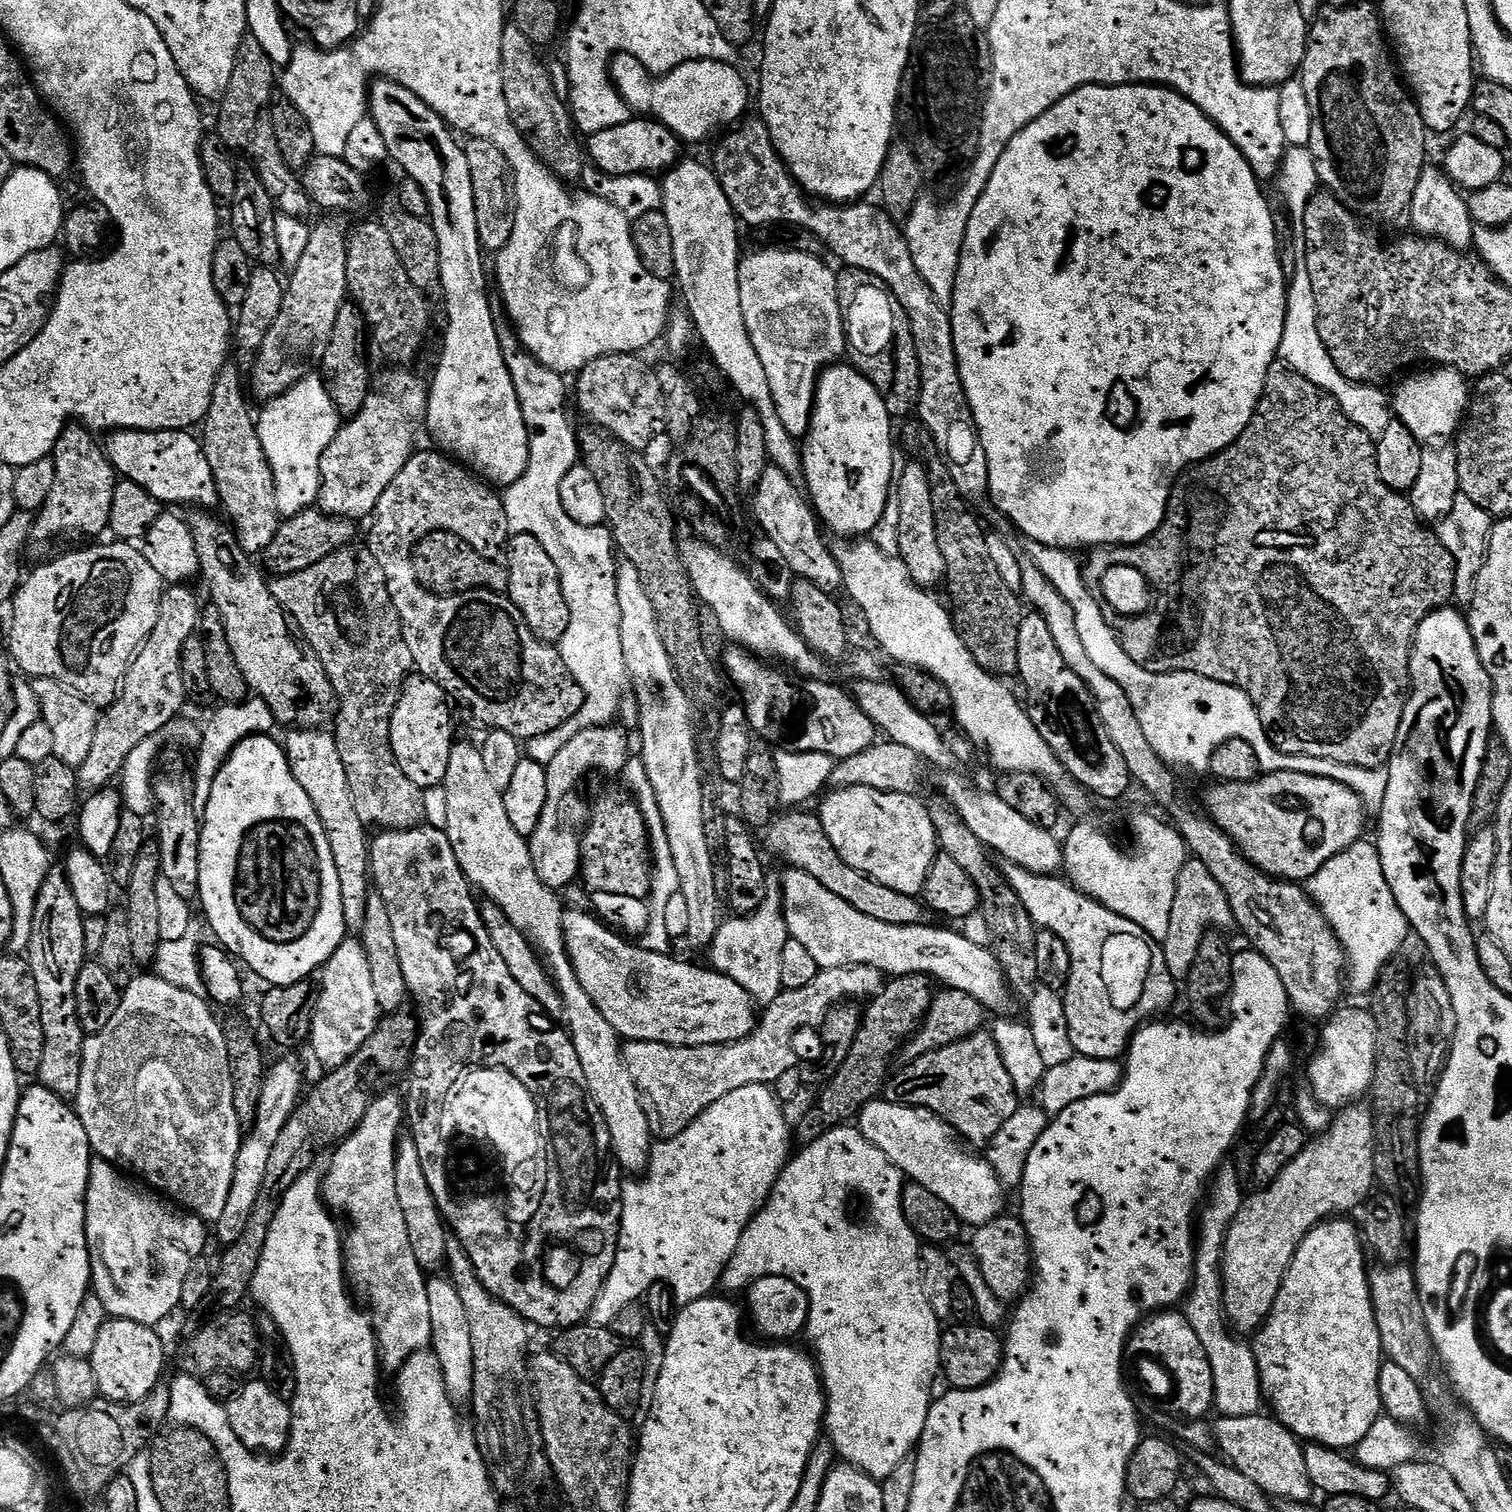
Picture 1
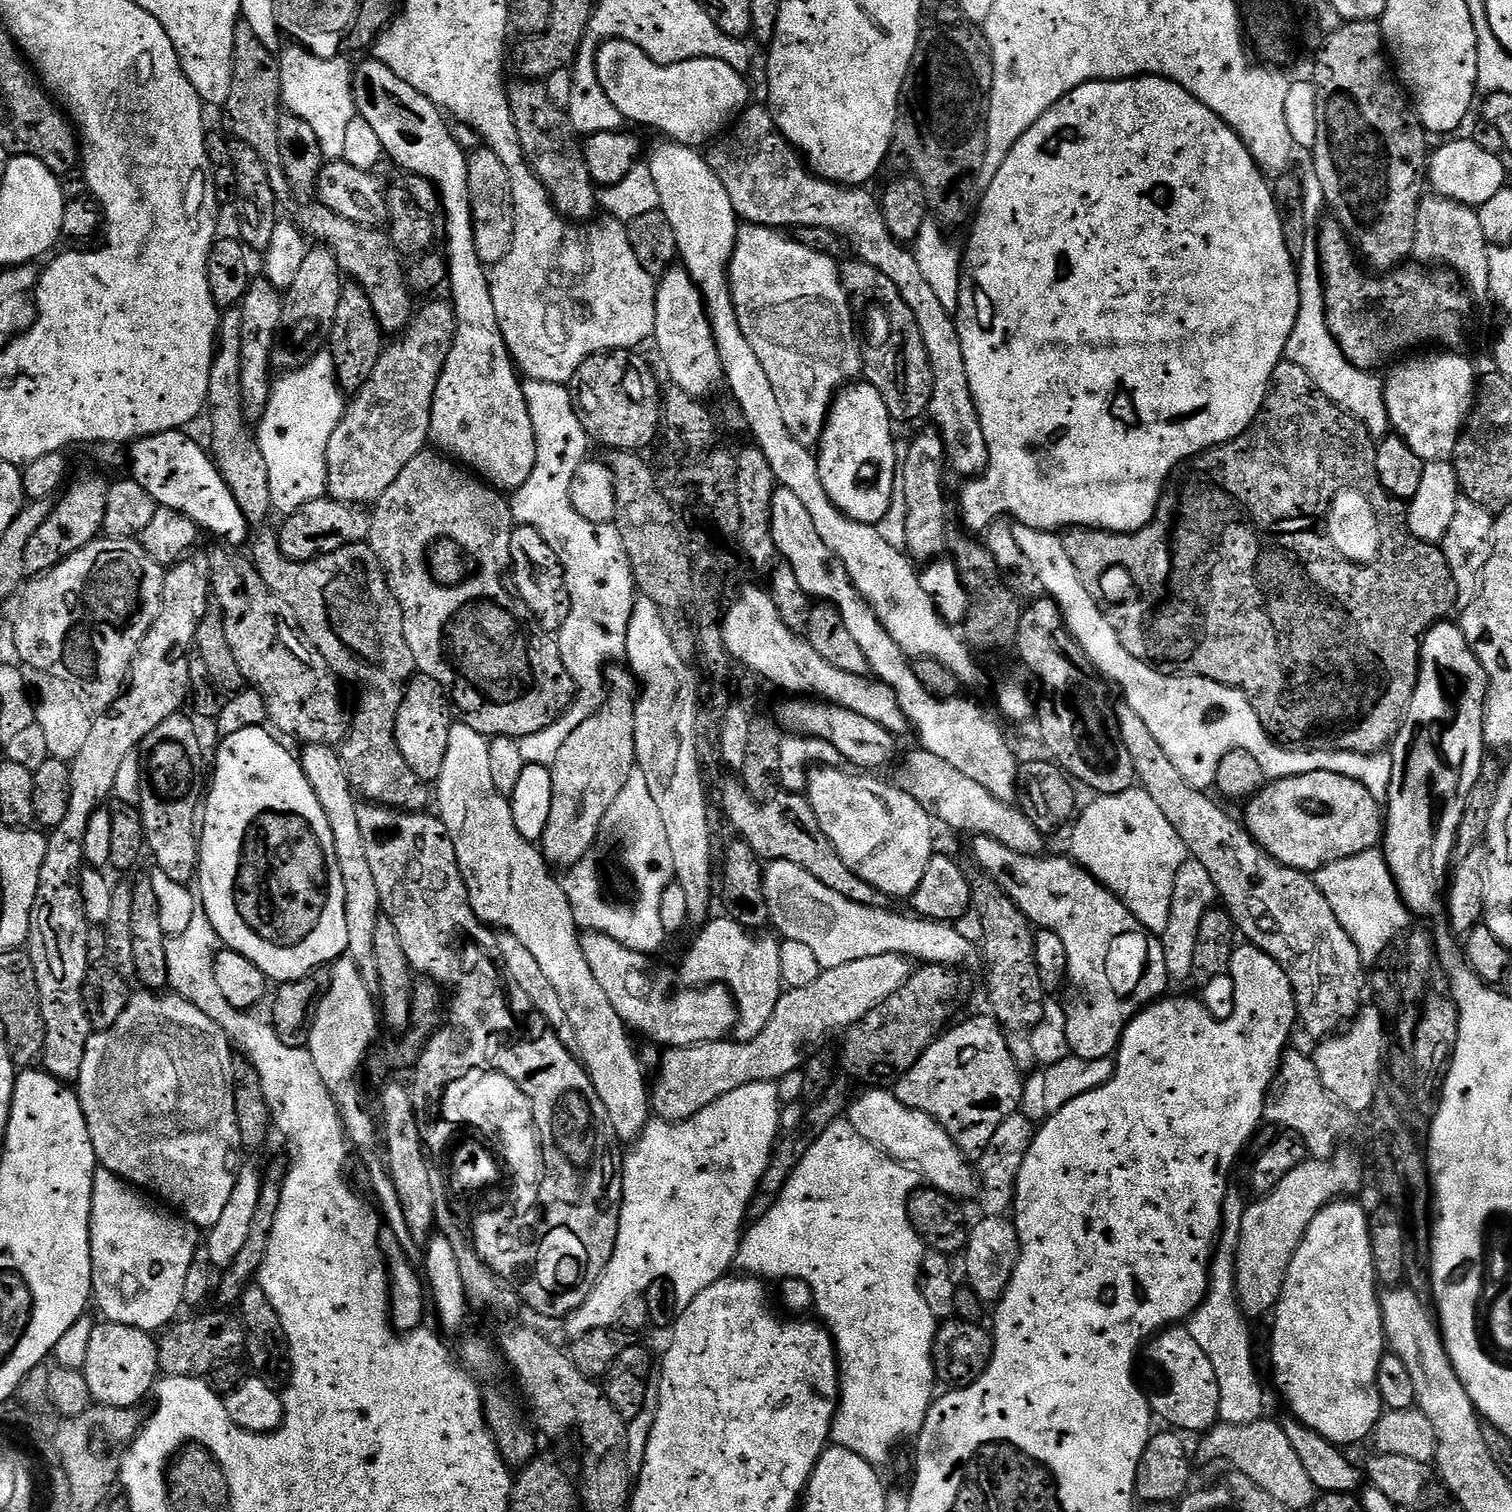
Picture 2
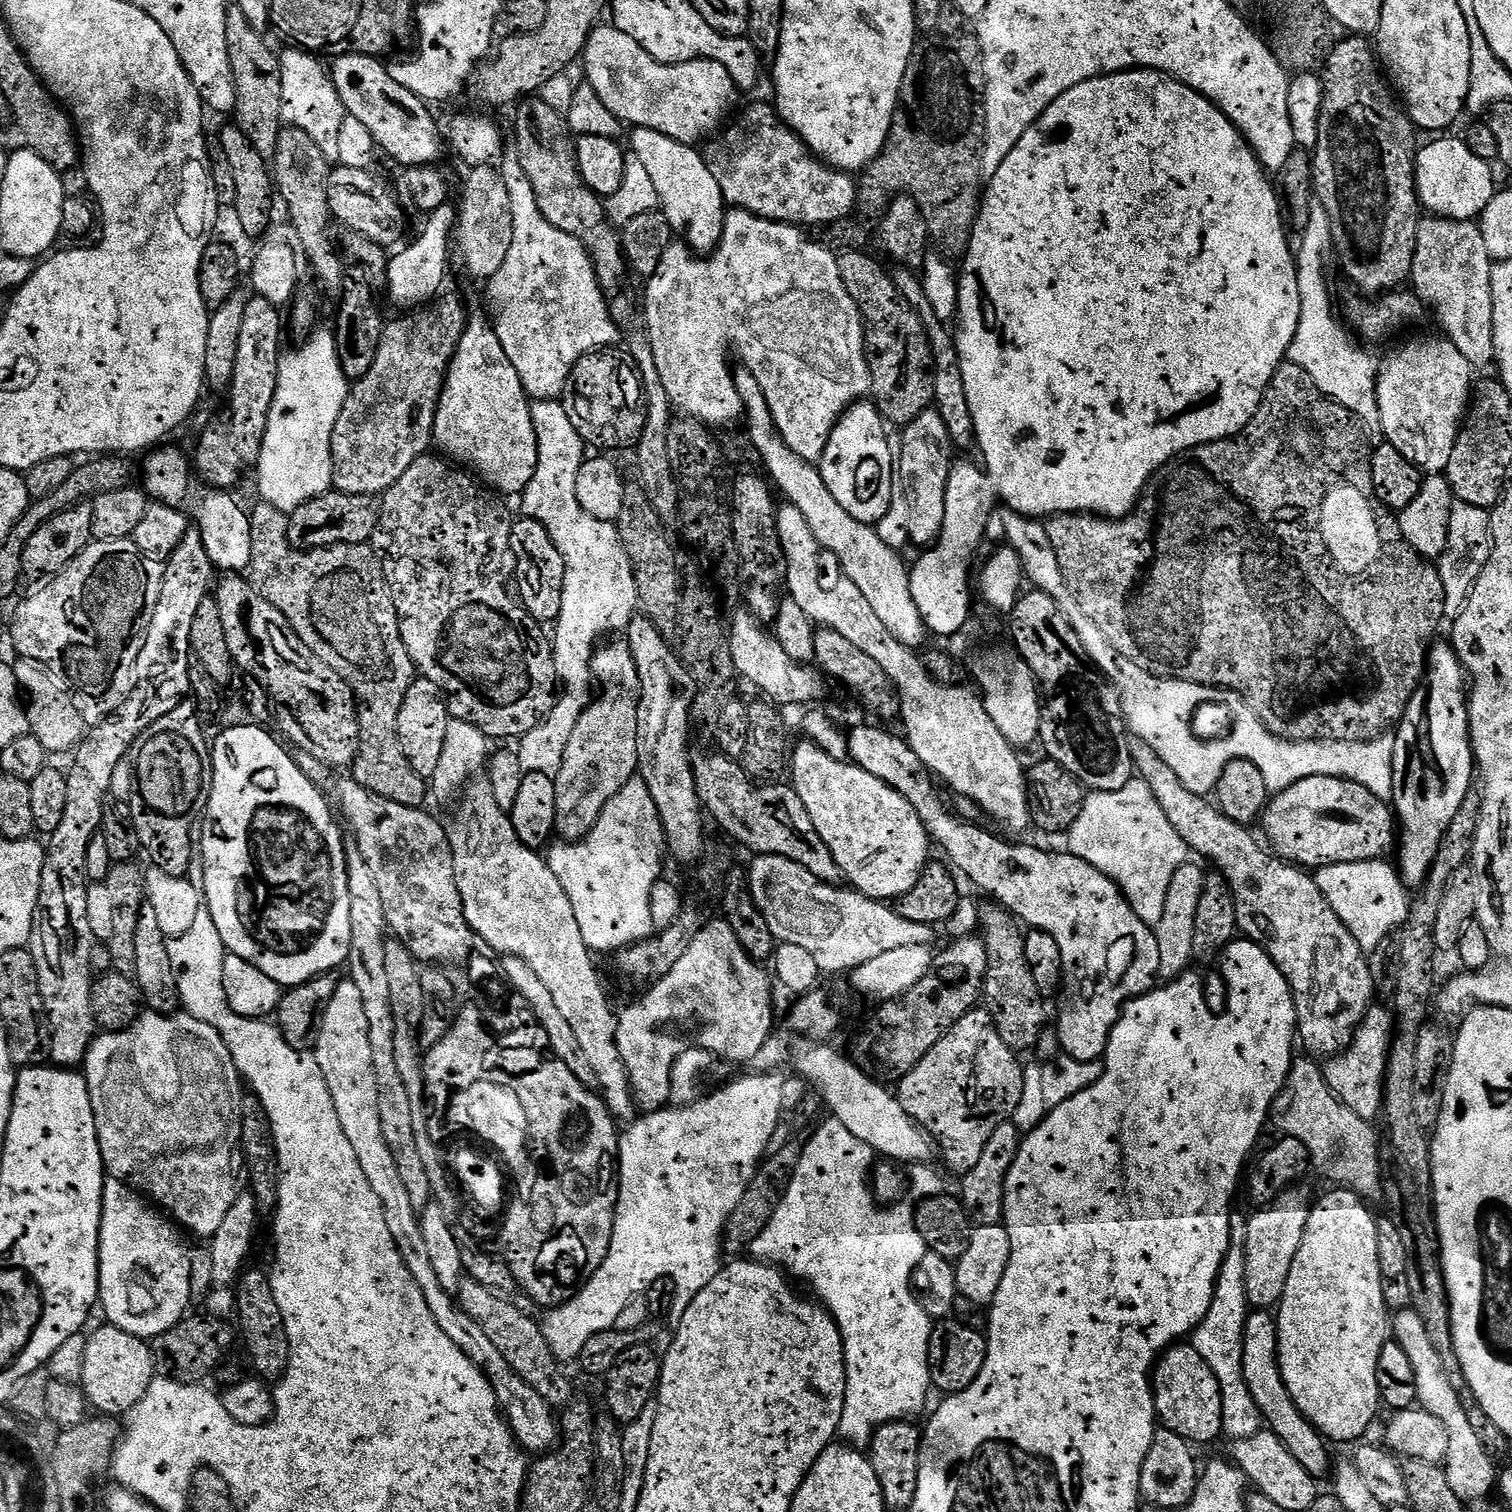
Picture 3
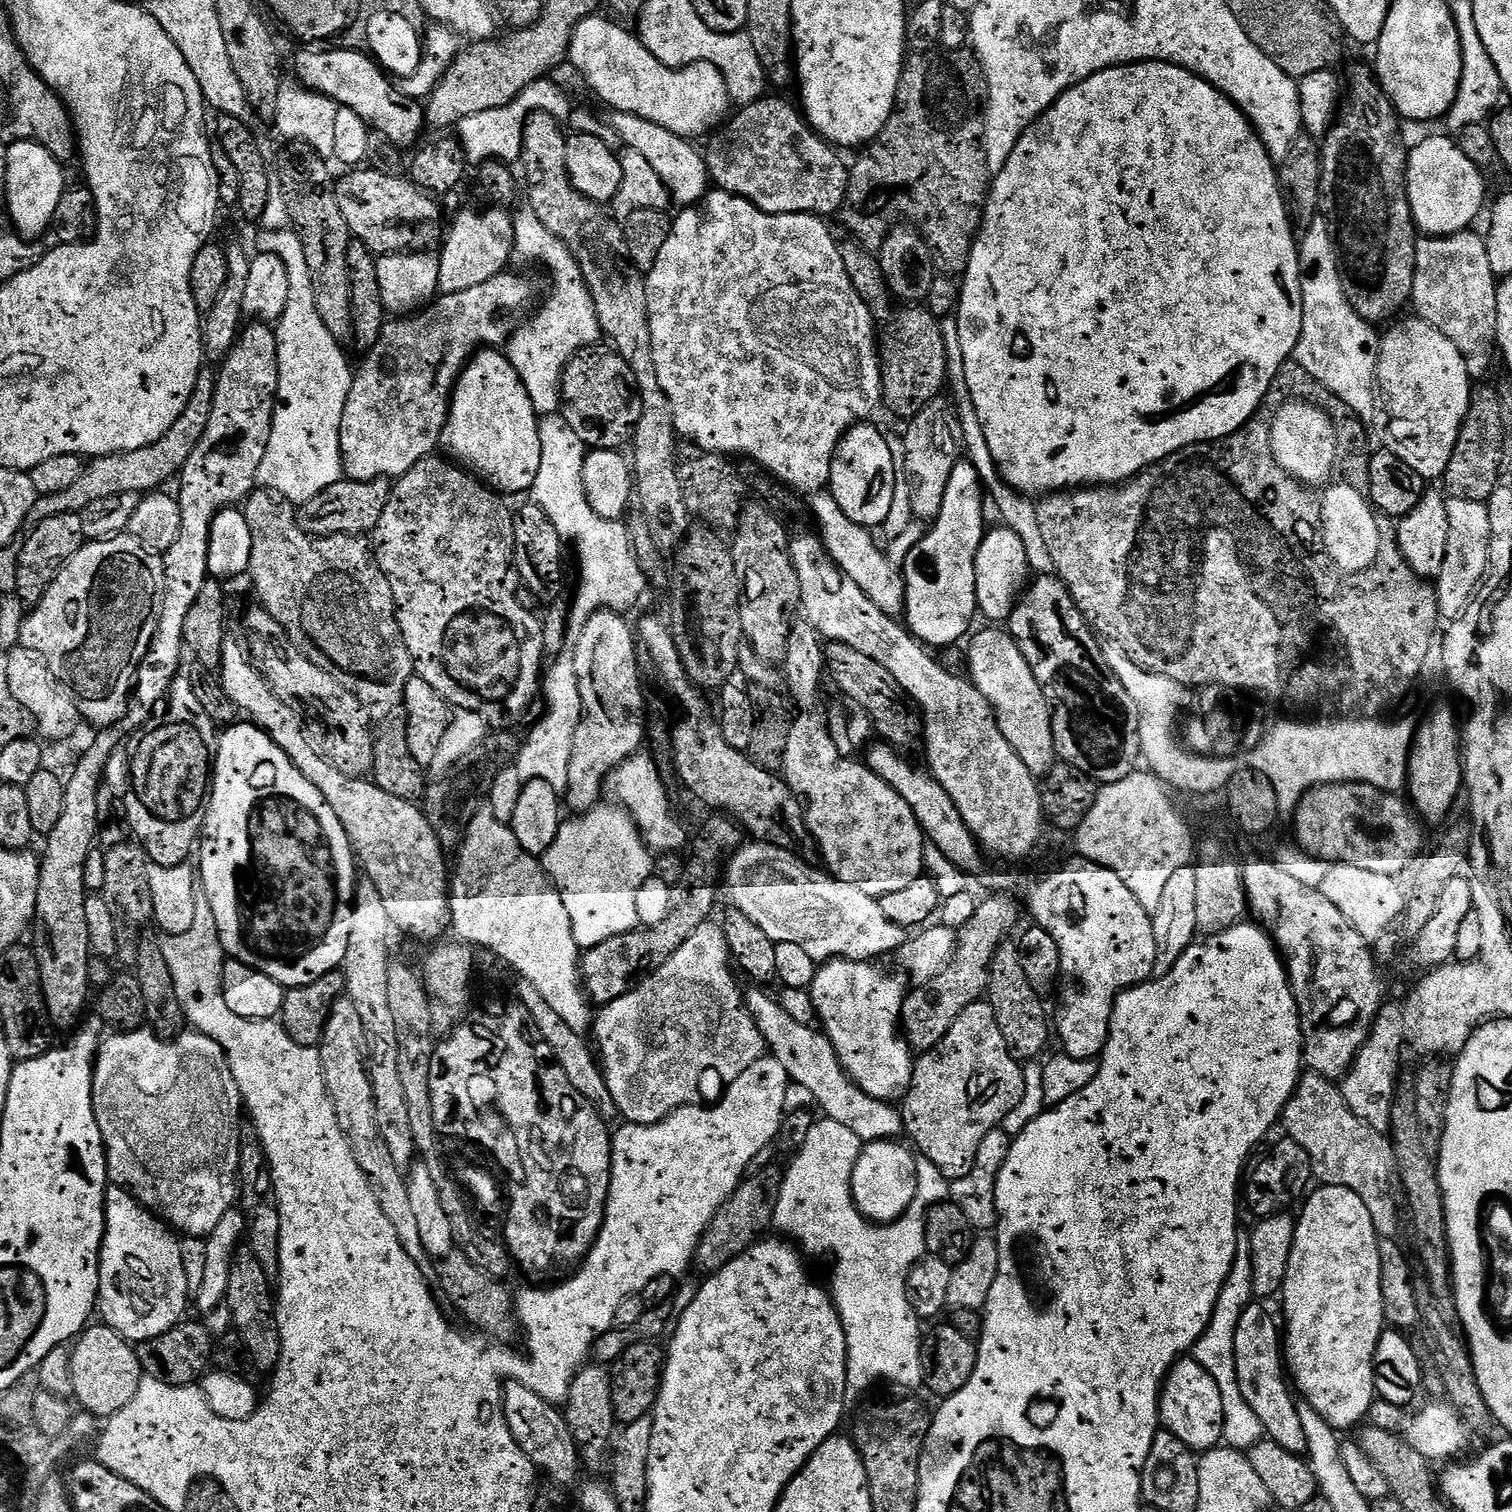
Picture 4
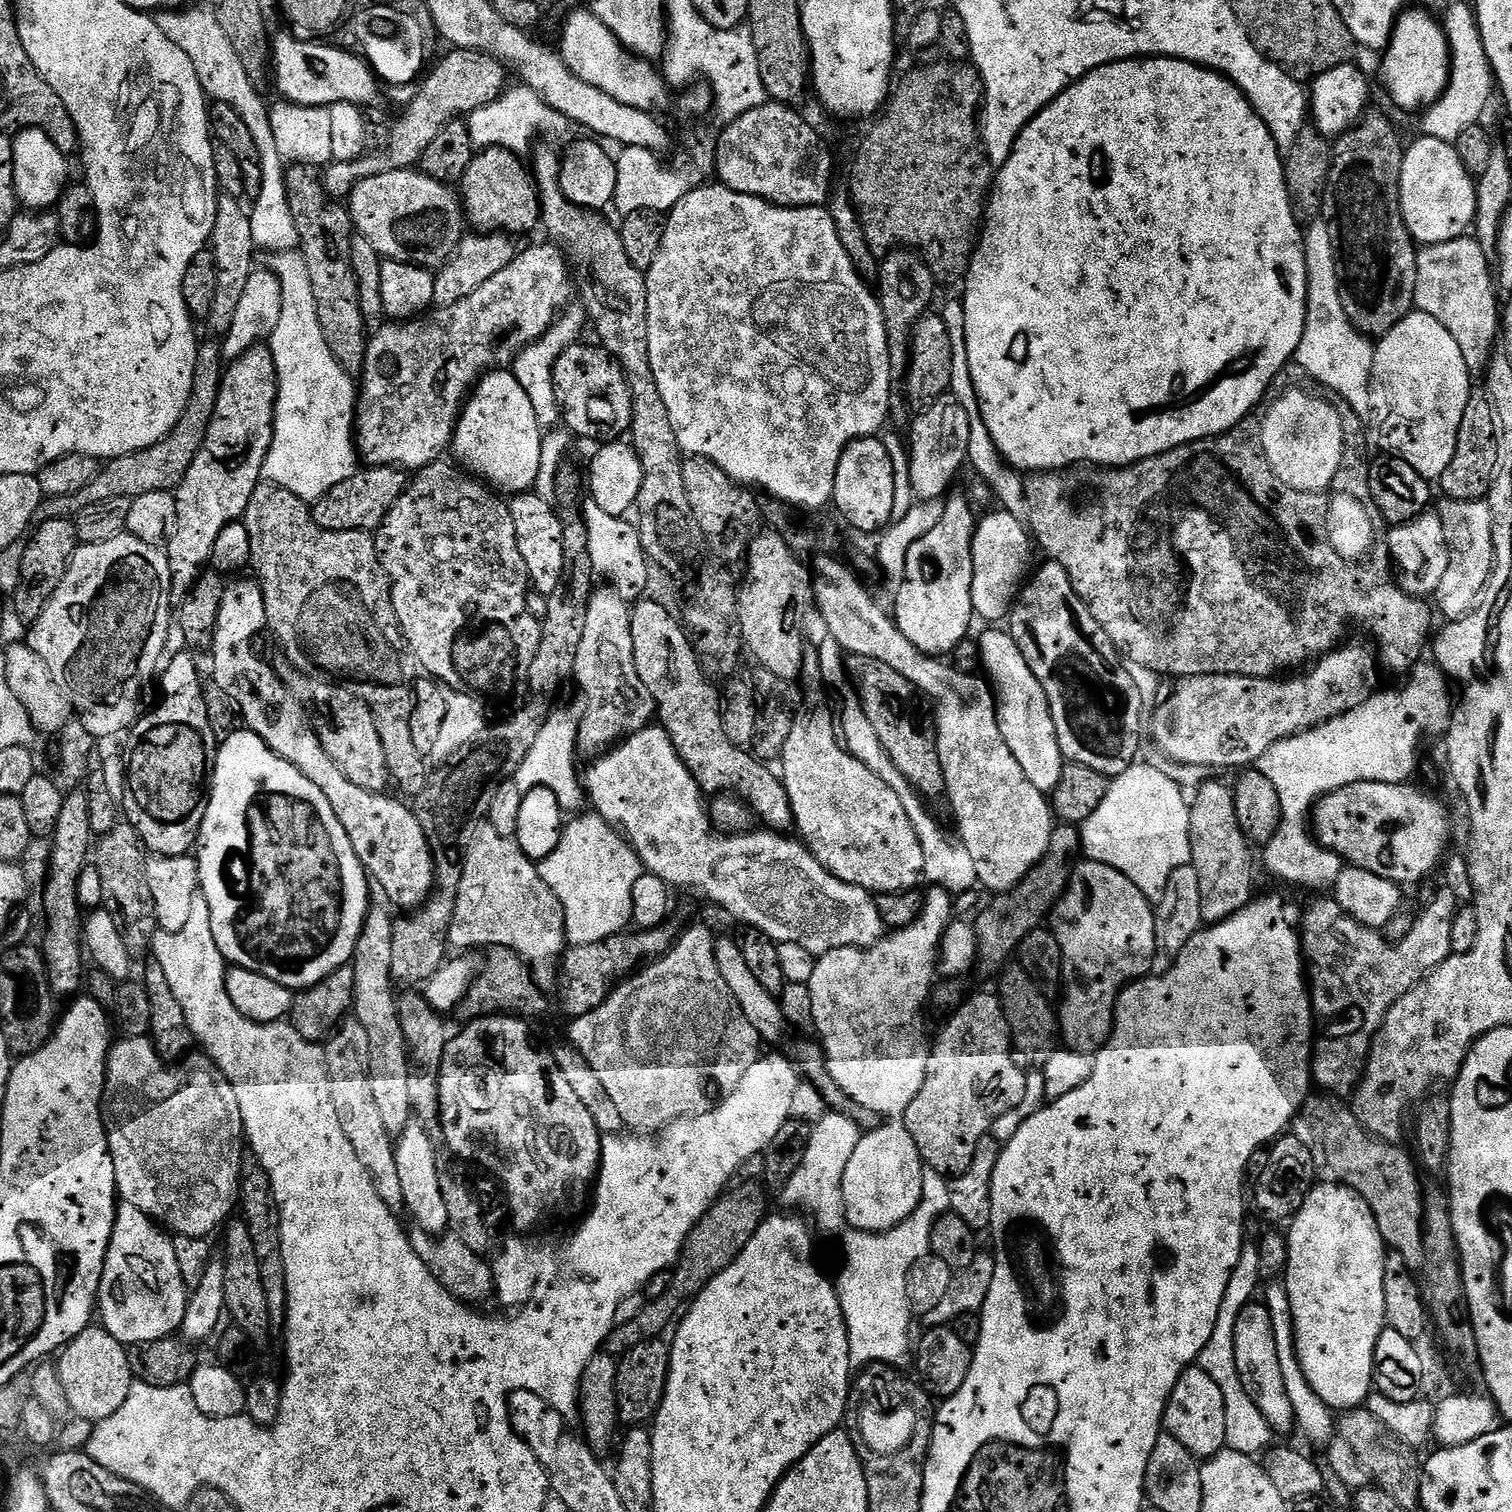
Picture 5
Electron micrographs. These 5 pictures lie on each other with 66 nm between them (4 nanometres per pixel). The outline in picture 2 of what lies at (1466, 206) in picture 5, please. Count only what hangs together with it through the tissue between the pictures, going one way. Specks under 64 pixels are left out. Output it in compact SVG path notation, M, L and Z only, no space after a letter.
M1448 138L1443 141L1440 149L1431 153L1428 170L1426 173L1427 183L1432 184L1431 191L1437 196L1445 196L1459 204L1479 206L1490 200L1506 186L1504 180L1504 164L1500 156L1482 150L1471 138Z

